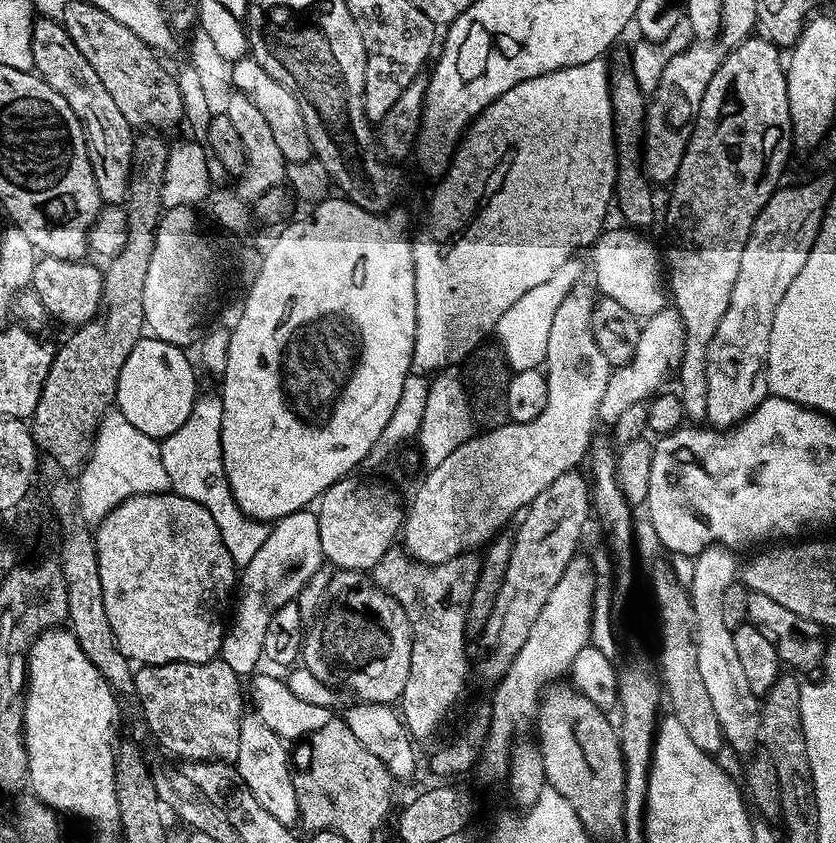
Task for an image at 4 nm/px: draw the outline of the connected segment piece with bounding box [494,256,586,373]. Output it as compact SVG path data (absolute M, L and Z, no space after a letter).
M573 256L562 262L554 270L553 277L544 279L541 285L523 289L514 299L509 308L502 314L496 324L495 337L498 338L500 350L505 361L513 373L531 368L540 368L546 358L546 345L550 338L551 322L555 317L561 303L573 286L578 284L585 276L586 262L580 256Z

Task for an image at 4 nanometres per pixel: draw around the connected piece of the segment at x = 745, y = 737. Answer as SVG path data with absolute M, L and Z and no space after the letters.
M713 544L702 550L694 558L693 564L696 565L692 568L692 581L687 581L686 587L695 611L699 673L702 674L703 684L710 694L711 703L721 724L724 743L736 752L751 753L751 748L755 749L760 739L762 700L753 694L746 682L746 673L734 646L733 629L726 626L722 615L722 594L726 594L726 590L730 590L730 586L738 580L736 556L733 549L725 548L721 544Z

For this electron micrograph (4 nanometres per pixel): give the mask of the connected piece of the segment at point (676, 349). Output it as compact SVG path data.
M667 306L652 317L645 319L641 325L634 358L626 367L613 369L607 380L606 391L602 394L602 402L599 403L599 421L602 424L604 422L606 426L611 426L625 409L633 404L651 399L662 388L660 386L668 374L679 369L683 356L684 340L683 322L674 307Z

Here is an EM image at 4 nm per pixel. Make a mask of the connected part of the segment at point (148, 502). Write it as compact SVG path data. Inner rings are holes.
M171 490L131 496L114 506L114 510L95 525L94 539L98 578L102 578L102 602L123 656L140 666L176 662L201 664L219 657L226 631L224 611L227 608L229 611L238 584L238 565L232 561L229 545L222 542L218 522L210 518L206 506Z

